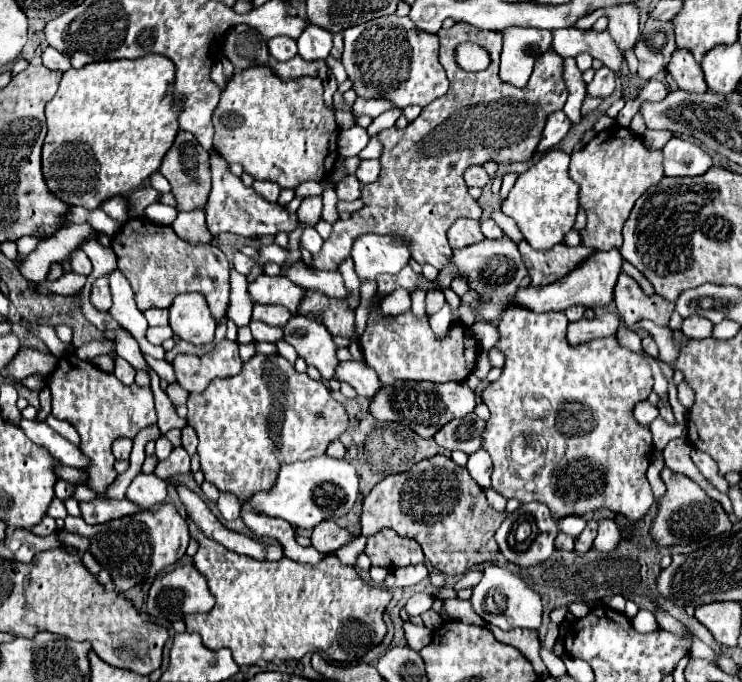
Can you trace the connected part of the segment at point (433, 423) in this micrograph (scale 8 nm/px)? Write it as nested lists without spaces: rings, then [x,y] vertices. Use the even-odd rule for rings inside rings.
[[[398,381],[396,385],[382,385],[370,399],[370,415],[378,421],[396,421],[408,425],[424,439],[432,439],[440,427],[450,419],[460,419],[472,413],[476,407],[476,395],[462,383],[428,383],[428,381]]]

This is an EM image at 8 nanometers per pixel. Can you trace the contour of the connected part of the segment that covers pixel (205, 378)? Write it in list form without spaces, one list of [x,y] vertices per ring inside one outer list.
[[[236,341],[216,343],[216,351],[196,357],[196,355],[176,355],[172,365],[178,379],[178,385],[188,393],[202,393],[212,379],[234,377],[242,371],[242,359],[238,355]]]

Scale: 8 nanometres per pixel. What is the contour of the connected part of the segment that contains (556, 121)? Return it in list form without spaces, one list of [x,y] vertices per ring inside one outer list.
[[[564,111],[552,113],[546,121],[544,131],[542,131],[542,143],[538,145],[538,151],[544,153],[546,149],[554,147],[568,133],[568,129],[570,129],[570,119],[566,117],[566,113]]]

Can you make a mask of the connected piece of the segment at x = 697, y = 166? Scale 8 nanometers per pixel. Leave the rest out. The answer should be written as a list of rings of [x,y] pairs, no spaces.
[[[672,137],[664,147],[664,173],[670,177],[694,177],[712,167],[712,157],[680,137]]]

